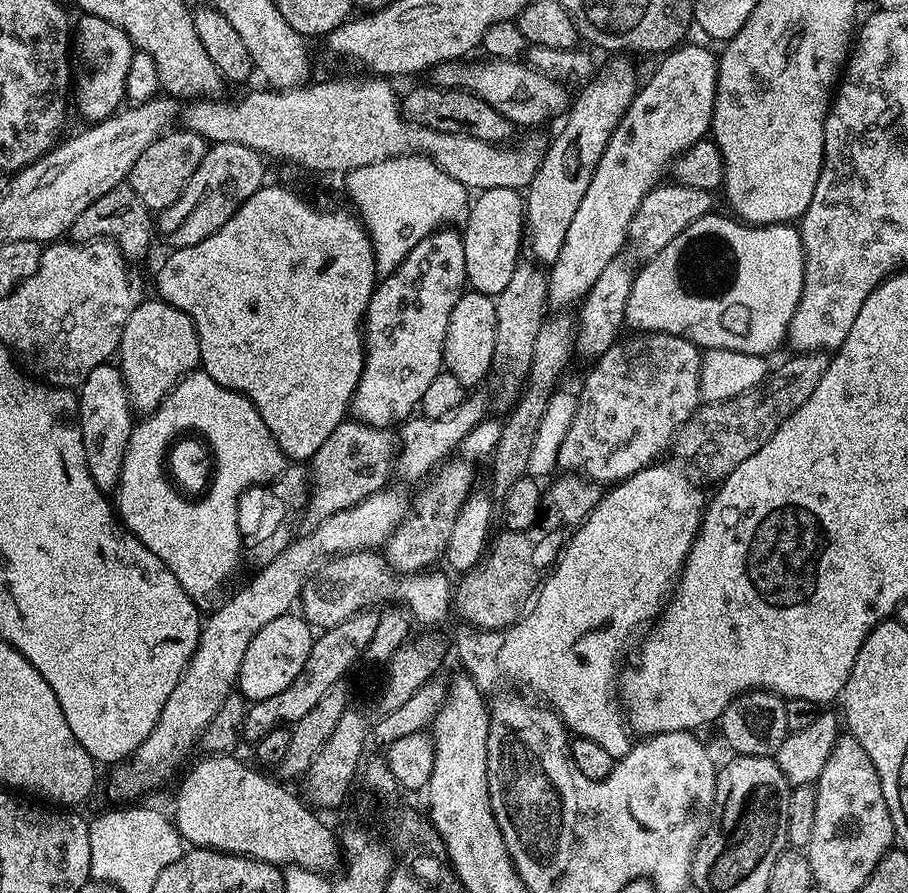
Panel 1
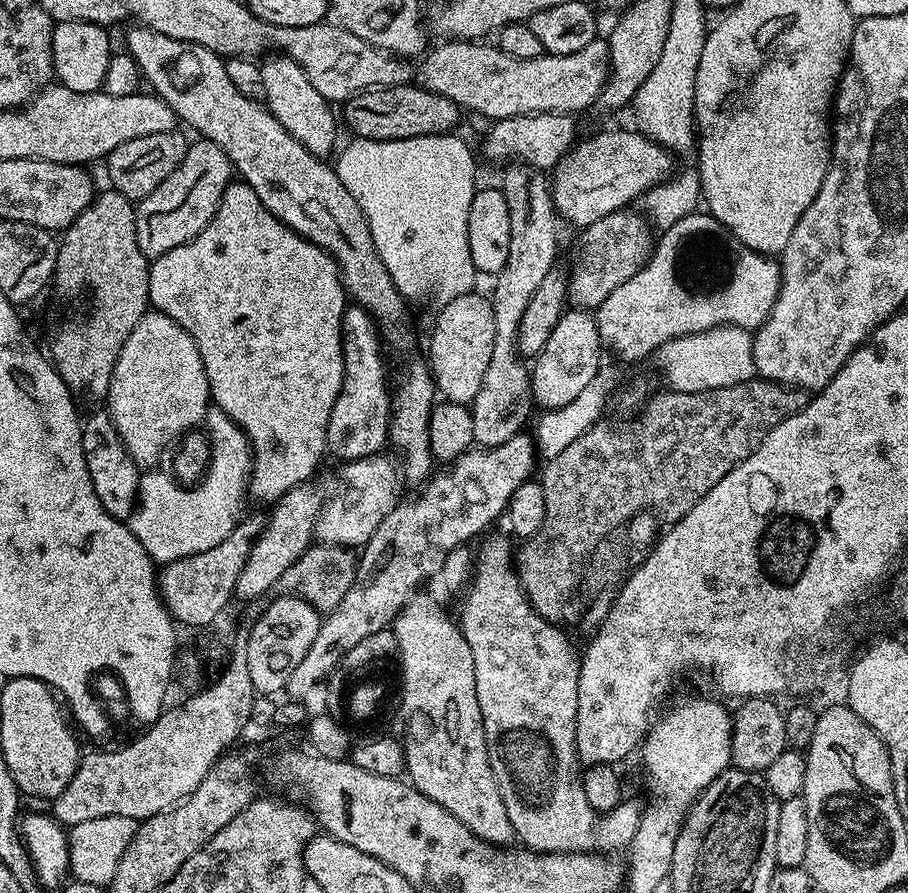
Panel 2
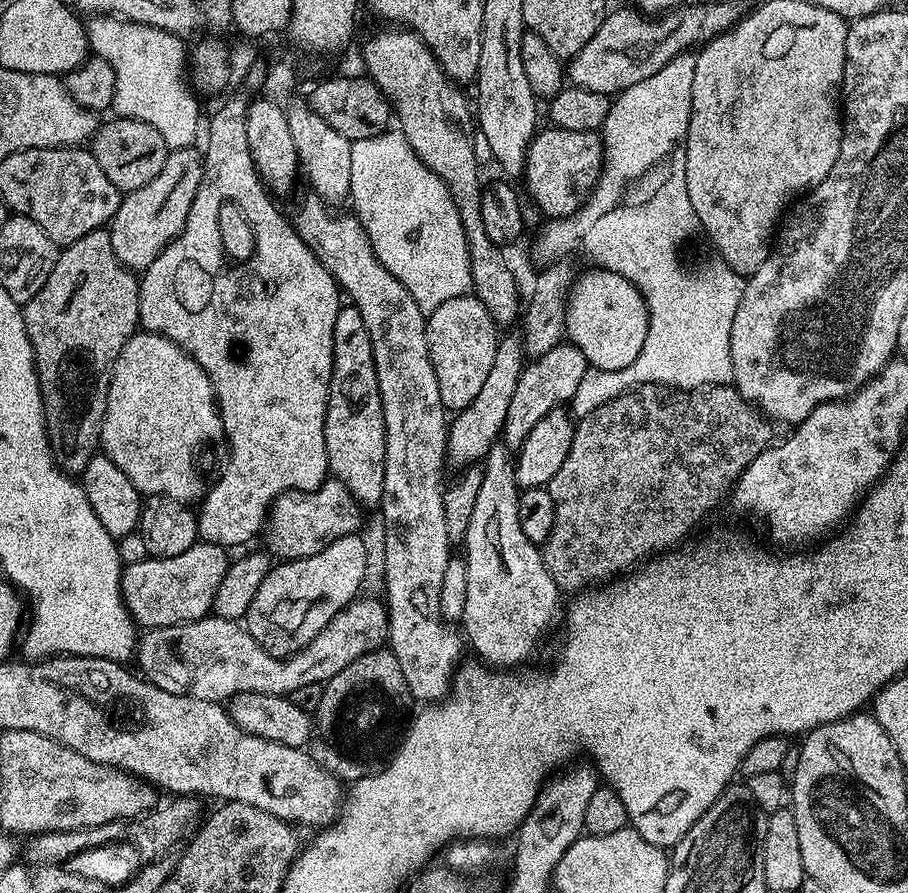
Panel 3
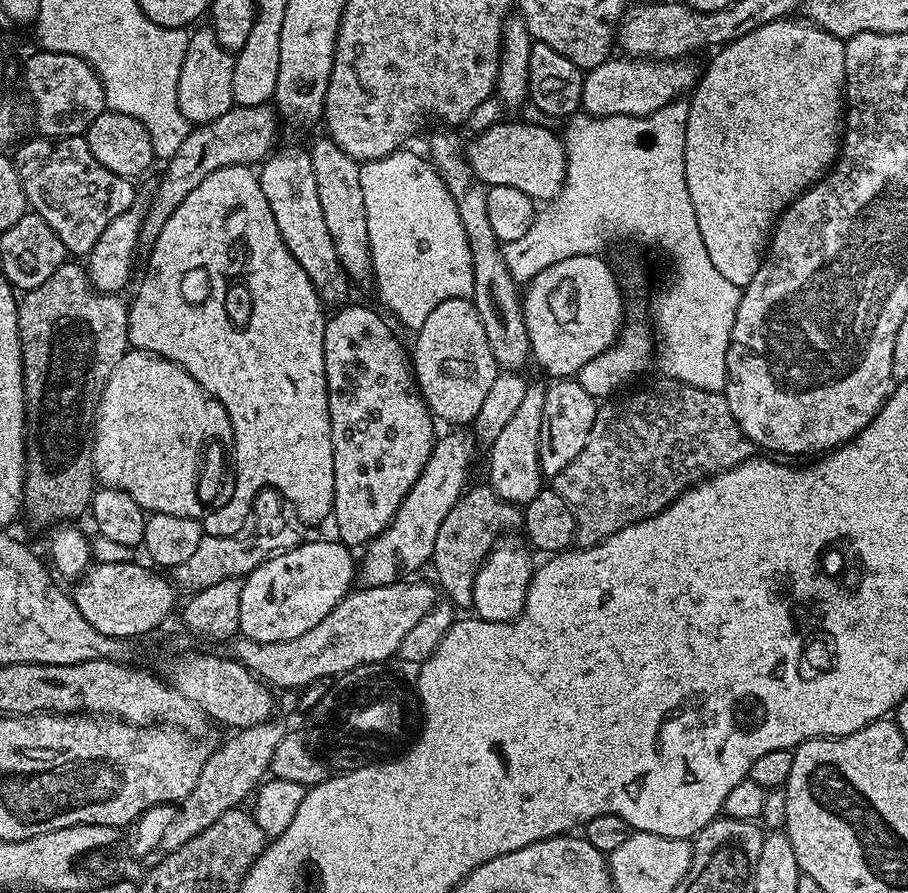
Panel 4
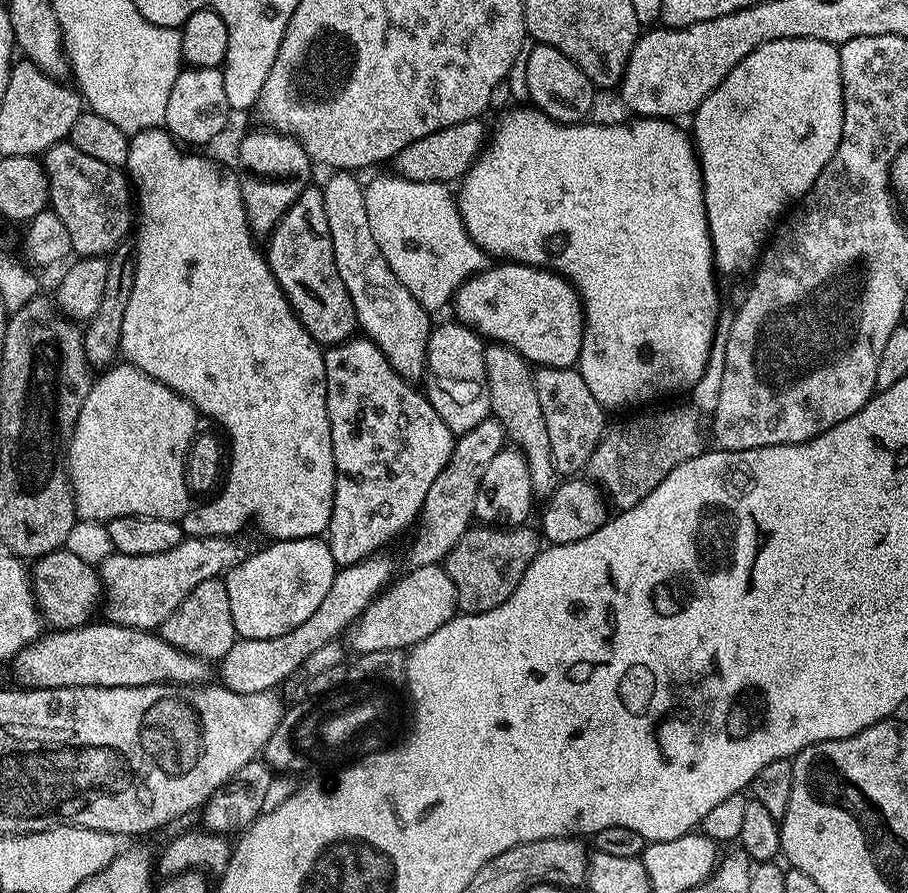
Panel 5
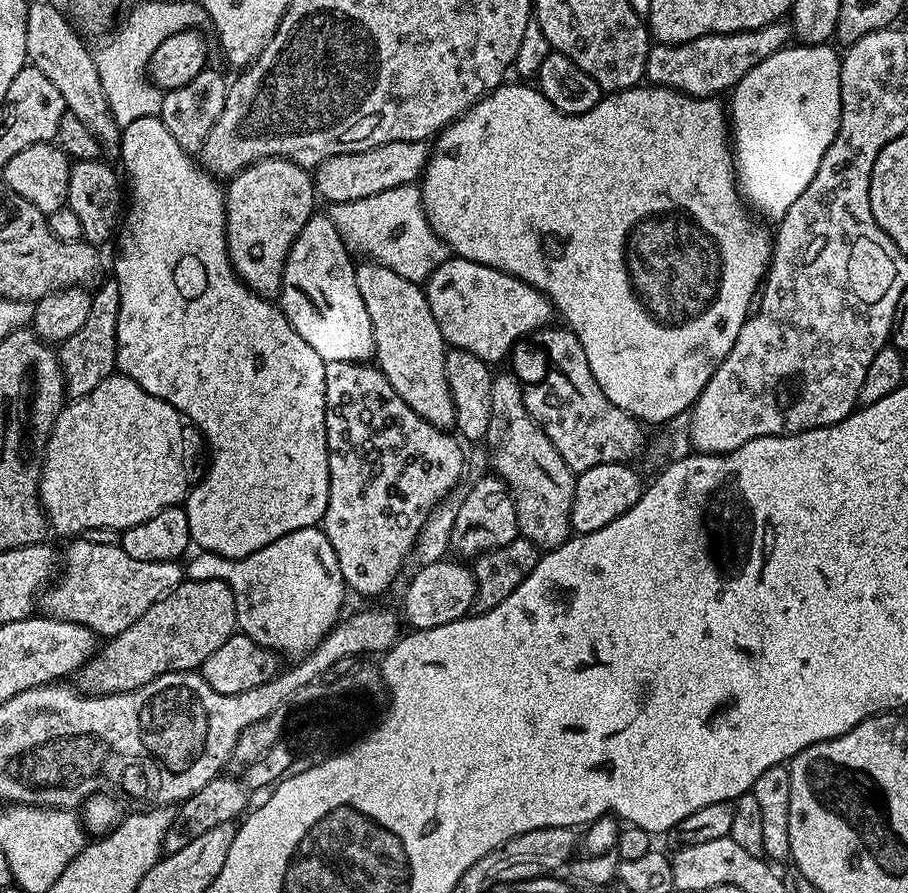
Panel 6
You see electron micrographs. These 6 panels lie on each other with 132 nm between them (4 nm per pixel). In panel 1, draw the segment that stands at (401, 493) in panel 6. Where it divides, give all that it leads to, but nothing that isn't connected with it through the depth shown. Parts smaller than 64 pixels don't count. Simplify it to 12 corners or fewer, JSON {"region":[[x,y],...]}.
{"region":[[463,235],[422,238],[377,283],[350,409],[391,429],[444,368]]}

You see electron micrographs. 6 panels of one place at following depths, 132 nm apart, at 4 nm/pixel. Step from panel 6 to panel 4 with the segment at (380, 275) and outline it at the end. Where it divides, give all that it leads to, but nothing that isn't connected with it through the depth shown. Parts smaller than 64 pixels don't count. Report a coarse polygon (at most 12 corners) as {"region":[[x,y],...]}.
{"region":[[310,148],[322,218],[349,281],[372,275],[360,164]]}

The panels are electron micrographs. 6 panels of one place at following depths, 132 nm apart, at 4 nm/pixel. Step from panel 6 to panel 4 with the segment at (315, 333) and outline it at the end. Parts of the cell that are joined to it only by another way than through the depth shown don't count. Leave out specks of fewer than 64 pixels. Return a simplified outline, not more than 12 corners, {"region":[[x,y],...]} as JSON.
{"region":[[311,151],[259,165],[286,250],[325,305],[350,281],[322,218]]}

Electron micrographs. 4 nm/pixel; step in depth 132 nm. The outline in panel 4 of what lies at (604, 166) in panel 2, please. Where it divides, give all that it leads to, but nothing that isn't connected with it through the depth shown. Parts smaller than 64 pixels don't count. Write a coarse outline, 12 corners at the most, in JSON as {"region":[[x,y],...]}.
{"region":[[492,124],[466,155],[486,186],[534,202],[564,189],[564,141],[540,124]]}

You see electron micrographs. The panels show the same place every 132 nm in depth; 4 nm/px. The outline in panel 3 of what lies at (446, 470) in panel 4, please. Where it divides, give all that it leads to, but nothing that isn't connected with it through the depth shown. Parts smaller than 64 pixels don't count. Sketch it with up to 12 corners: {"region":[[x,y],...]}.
{"region":[[501,335],[470,406],[448,425],[449,465],[483,461],[503,433],[525,363]]}

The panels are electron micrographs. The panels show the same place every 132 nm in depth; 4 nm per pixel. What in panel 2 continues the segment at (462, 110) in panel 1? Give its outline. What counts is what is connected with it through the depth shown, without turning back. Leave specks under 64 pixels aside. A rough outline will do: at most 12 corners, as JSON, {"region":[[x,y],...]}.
{"region":[[415,83],[343,101],[362,140],[442,136],[462,109]]}

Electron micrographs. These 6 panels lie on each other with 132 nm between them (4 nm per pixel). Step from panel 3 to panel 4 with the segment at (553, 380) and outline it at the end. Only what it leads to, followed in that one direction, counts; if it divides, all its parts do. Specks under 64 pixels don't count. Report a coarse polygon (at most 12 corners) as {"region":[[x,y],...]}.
{"region":[[529,383],[488,452],[487,483],[505,504],[542,487],[545,385]]}

